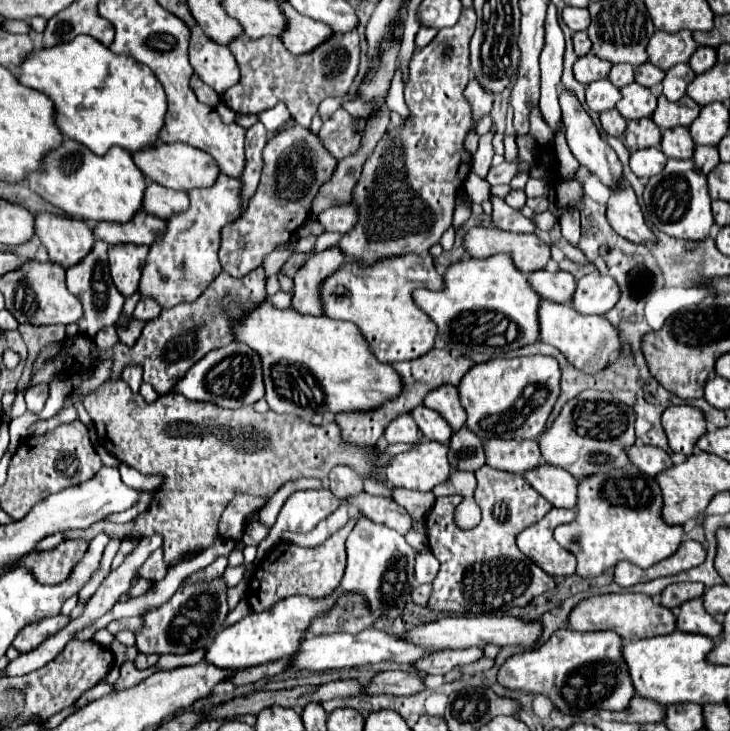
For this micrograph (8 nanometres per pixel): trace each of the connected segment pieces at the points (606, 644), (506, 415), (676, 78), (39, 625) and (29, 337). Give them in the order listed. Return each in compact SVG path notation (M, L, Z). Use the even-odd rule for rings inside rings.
M559 629L555 631L543 645L525 651L525 653L517 653L511 655L499 669L497 673L497 681L513 691L527 691L527 693L539 693L551 699L551 703L567 713L567 715L581 715L585 711L589 711L591 715L597 713L599 709L605 711L623 711L629 705L629 699L635 695L631 679L627 679L627 665L623 665L621 653L621 637L615 637L615 633L611 631L571 631L571 629Z
M527 355L527 357L497 357L489 359L485 363L475 363L461 379L457 385L459 389L459 399L461 405L467 413L467 427L477 435L477 437L503 437L503 439L537 439L539 433L545 429L547 417L555 405L555 399L559 395L559 363L553 357L545 355ZM527 387L535 387L535 391L527 393Z
M681 63L681 65L675 65L667 71L665 79L663 79L663 95L669 97L669 101L679 101L683 95L685 95L685 89L687 85L695 79L695 73L689 65Z
M55 615L55 617L47 617L43 621L35 621L19 631L19 635L13 641L13 647L19 653L25 653L27 649L35 649L43 639L47 639L49 635L63 629L67 623L69 623L69 617L65 617L65 615Z
M19 325L19 333L23 335L23 341L27 345L29 357L21 375L21 381L17 385L17 389L25 389L25 385L31 379L31 365L35 363L35 357L39 353L39 349L43 349L43 345L57 341L59 337L65 337L65 327L63 325Z

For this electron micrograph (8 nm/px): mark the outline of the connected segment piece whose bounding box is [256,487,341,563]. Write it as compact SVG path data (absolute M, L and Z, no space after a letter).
M327 487L321 491L295 491L281 507L279 517L271 527L269 535L257 546L257 563L261 563L269 555L275 543L281 541L281 535L285 531L313 531L319 521L327 519L339 507L339 503L341 501L335 499L335 495Z

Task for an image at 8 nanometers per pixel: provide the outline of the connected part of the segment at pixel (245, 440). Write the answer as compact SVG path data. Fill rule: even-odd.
M125 381L117 383L103 383L99 389L89 393L85 399L85 409L91 415L101 445L117 457L121 463L137 469L141 475L161 475L163 483L157 493L153 493L149 507L139 513L129 523L110 523L100 521L87 527L87 529L71 529L65 533L65 539L85 539L91 541L97 533L106 533L110 538L141 539L151 535L163 537L163 561L167 567L171 567L177 559L199 553L207 547L211 547L217 539L217 521L227 505L231 501L231 495L235 491L245 491L253 495L265 495L271 497L283 483L295 481L299 477L315 477L325 479L329 475L329 469L335 465L351 465L357 469L359 475L367 475L371 469L375 469L375 457L377 451L373 449L359 449L349 443L341 441L339 427L335 423L325 425L313 425L297 415L279 415L275 411L257 413L253 407L239 407L239 409L223 409L215 403L205 401L189 401L183 395L167 393L161 395L155 403L145 403L139 393L131 393L129 385Z

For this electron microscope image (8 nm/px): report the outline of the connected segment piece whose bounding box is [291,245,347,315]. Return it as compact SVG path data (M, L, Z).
M339 245L325 249L321 253L309 255L309 259L299 267L299 271L293 279L295 293L293 293L291 307L301 313L323 315L323 307L319 305L319 281L323 281L323 277L329 277L331 273L335 273L335 269L339 269L339 265L343 261L347 261L347 257L339 249Z

